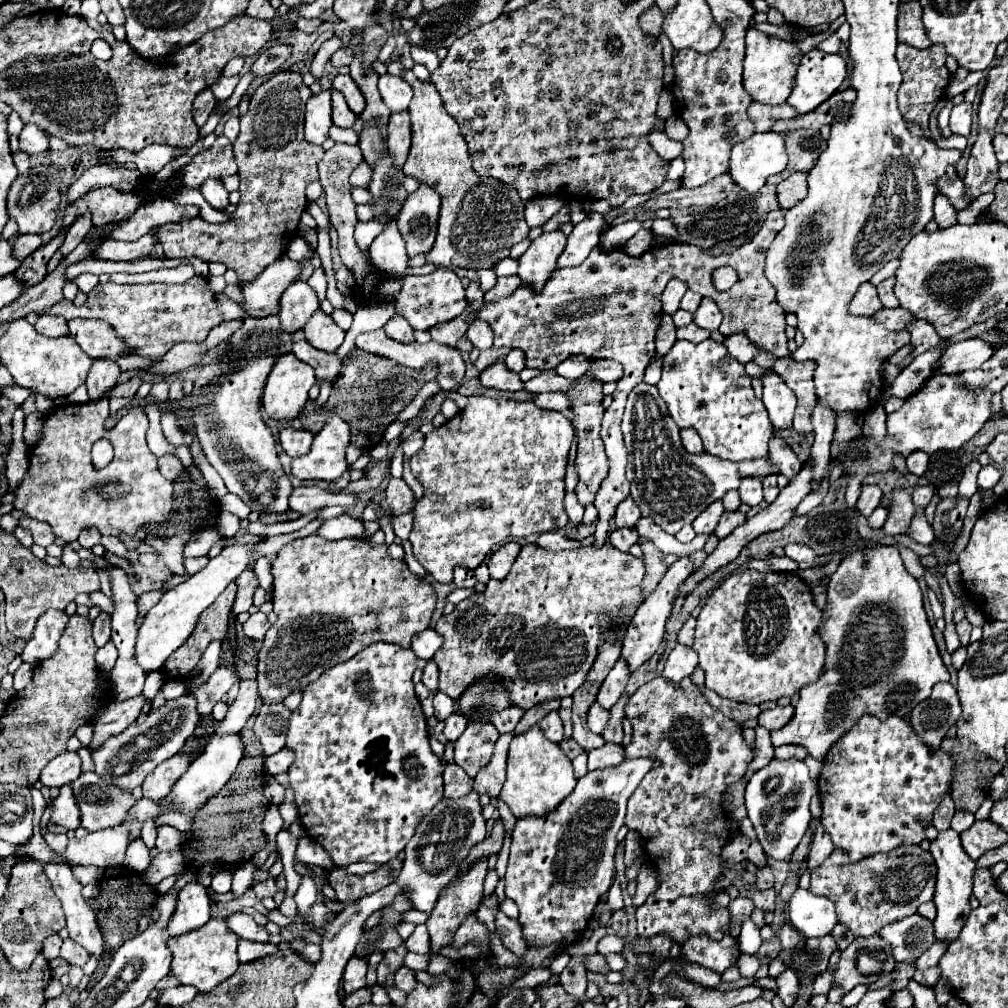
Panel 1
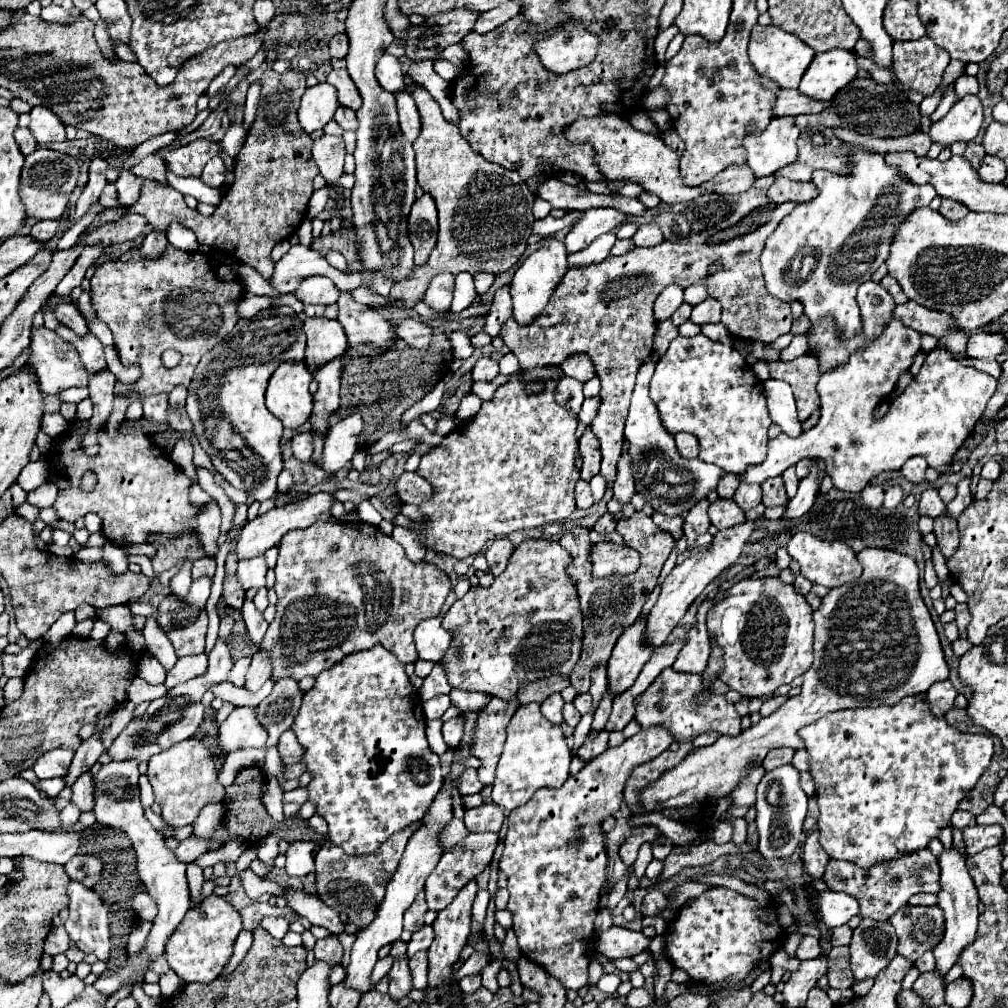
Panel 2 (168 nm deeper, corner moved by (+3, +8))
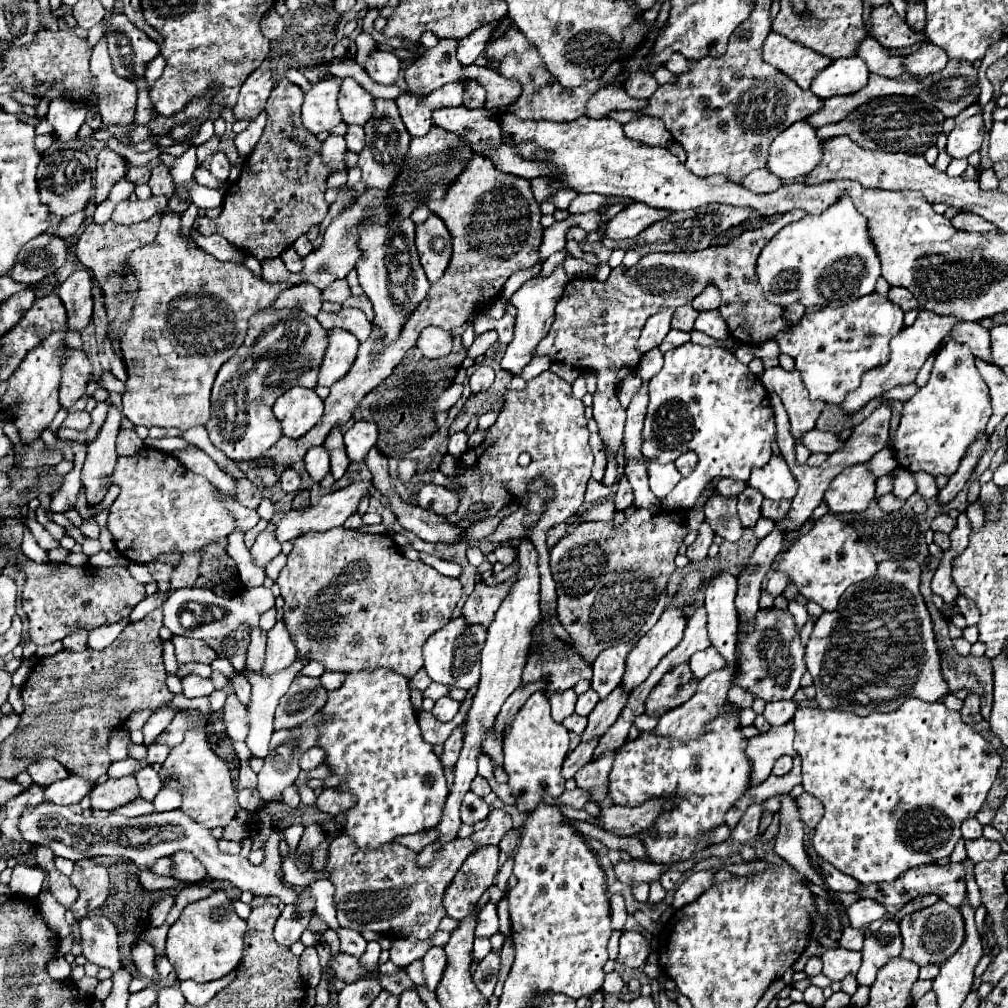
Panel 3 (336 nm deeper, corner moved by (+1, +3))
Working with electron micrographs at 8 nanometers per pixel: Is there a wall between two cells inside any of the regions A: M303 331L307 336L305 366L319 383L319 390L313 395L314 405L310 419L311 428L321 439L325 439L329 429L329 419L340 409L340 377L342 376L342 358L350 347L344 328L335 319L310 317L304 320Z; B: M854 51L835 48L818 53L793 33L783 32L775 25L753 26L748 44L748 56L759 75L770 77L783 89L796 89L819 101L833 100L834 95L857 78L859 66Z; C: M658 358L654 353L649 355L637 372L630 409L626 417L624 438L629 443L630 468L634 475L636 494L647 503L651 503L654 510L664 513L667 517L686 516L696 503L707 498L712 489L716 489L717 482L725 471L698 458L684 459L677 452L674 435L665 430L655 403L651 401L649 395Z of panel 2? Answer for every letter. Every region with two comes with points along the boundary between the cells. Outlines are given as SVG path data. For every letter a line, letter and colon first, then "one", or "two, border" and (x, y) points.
A: two, border (341, 358), (337, 357), (329, 360), (311, 373)
B: two, border (818, 53), (804, 71), (798, 87)
C: one

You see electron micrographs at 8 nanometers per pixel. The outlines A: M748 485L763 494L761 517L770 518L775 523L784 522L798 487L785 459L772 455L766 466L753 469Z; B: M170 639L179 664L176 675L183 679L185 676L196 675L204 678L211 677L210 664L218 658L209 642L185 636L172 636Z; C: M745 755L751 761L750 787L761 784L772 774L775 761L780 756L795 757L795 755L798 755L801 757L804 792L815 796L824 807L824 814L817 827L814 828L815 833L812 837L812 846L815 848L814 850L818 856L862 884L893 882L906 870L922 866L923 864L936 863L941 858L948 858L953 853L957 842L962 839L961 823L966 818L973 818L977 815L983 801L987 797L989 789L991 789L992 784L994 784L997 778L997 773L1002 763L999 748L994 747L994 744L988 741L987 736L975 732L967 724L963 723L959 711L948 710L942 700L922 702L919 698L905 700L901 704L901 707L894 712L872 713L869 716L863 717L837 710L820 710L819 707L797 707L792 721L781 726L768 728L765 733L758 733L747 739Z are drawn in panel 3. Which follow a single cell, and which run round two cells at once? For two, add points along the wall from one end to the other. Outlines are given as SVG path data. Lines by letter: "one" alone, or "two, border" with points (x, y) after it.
A: two, border (764, 499), (778, 499), (791, 499)
B: two, border (179, 664), (187, 661), (199, 661), (209, 665)
C: two, border (792, 720), (793, 749), (796, 754)

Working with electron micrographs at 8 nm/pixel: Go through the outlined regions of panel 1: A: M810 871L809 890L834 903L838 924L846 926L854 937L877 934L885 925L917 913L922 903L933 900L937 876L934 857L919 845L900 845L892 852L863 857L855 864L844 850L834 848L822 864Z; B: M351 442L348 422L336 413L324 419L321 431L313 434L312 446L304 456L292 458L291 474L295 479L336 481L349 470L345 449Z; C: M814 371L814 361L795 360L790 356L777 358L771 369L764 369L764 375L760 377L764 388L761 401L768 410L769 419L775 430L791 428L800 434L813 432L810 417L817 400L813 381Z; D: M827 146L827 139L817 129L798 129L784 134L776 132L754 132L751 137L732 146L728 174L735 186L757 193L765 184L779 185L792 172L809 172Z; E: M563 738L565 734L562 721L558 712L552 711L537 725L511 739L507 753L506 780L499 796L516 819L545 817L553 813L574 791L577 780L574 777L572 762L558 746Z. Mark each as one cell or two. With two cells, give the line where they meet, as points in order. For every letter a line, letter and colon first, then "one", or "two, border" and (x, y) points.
A: one
B: one
C: two, border (771, 369), (795, 394), (796, 406), (791, 420), (791, 427)
D: two, border (785, 135), (786, 165), (782, 171), (771, 174), (766, 183)
E: two, border (537, 724), (540, 731), (557, 744)

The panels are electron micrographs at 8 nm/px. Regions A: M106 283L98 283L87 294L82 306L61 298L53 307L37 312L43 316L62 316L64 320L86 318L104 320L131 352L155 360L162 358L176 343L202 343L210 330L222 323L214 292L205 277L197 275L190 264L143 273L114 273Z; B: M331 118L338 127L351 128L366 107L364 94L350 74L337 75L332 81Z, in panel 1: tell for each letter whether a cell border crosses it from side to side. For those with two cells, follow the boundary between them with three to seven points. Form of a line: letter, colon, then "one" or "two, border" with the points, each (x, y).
A: two, border (196, 275), (180, 283), (116, 283), (109, 280)
B: two, border (332, 88), (341, 93), (346, 104), (357, 115)

